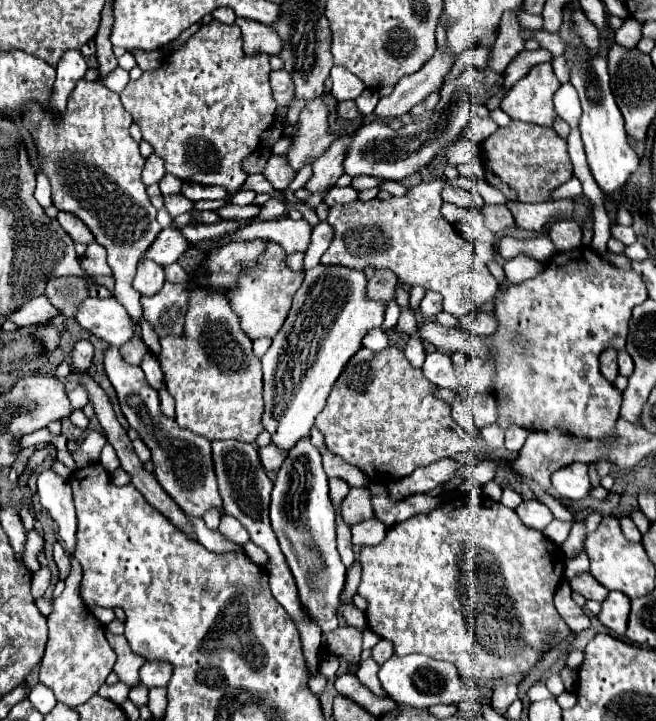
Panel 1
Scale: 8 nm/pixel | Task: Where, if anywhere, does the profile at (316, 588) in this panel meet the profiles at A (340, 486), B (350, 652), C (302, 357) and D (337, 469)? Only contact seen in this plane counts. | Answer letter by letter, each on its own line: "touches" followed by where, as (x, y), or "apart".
A: touches (329, 496)
B: touches (331, 630)
C: touches (296, 443)
D: touches (323, 466)

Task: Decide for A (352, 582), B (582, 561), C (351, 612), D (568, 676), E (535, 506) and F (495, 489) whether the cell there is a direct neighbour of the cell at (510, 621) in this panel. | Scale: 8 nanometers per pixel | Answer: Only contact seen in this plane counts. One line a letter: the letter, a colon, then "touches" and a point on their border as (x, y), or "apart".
A: touches (360, 575)
B: touches (564, 568)
C: touches (366, 618)
D: apart
E: touches (524, 523)
F: touches (489, 497)

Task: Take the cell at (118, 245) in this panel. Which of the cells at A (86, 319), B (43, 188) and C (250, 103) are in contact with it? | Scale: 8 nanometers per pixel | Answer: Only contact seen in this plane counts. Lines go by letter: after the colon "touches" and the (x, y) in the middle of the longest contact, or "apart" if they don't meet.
A: touches (126, 310)
B: touches (49, 183)
C: touches (125, 108)

